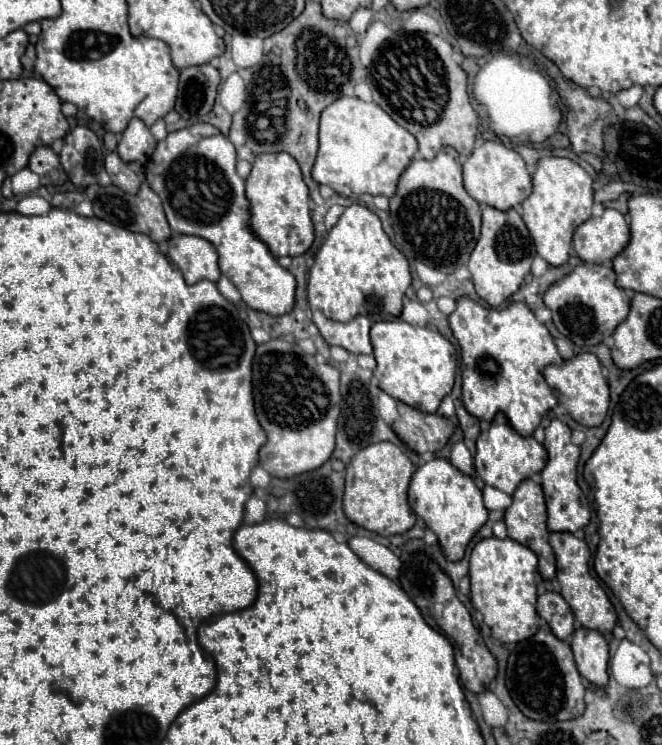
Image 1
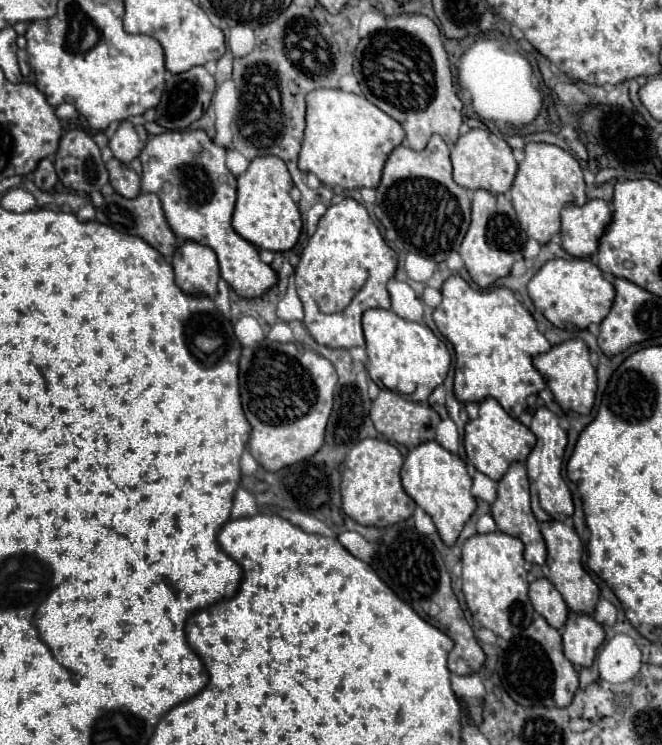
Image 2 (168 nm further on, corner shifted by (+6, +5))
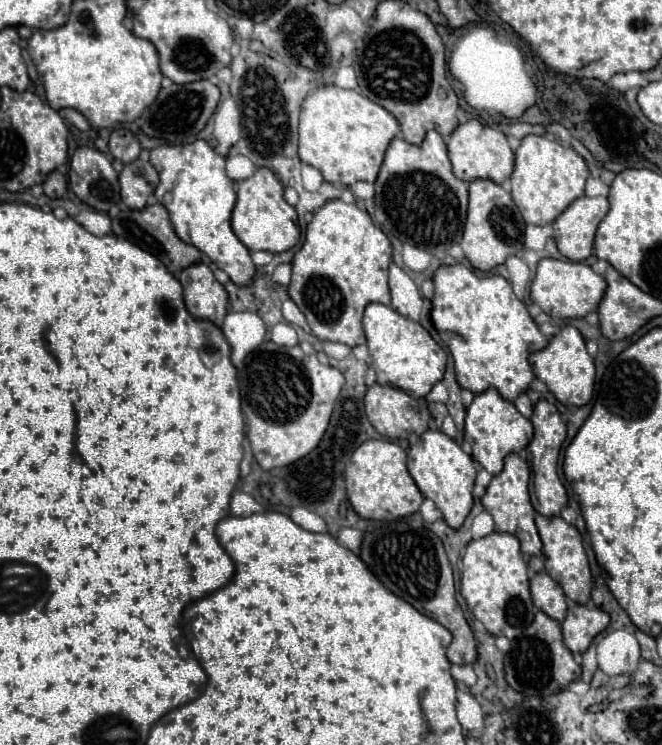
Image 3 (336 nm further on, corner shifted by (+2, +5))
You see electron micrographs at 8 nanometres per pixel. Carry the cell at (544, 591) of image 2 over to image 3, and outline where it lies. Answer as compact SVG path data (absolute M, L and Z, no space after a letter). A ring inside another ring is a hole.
M537 573L531 579L531 597L537 609L547 613L555 621L563 621L567 613L567 603L565 603L565 593L555 583L547 573Z

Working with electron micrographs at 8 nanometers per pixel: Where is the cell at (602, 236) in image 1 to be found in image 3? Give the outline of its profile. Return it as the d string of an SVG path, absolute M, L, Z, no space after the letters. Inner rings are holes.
M579 197L553 223L553 239L571 261L585 261L593 251L599 223L607 215L607 197Z

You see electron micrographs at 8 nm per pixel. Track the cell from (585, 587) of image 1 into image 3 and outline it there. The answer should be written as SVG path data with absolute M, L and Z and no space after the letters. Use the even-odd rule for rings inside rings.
M537 515L535 517L541 541L543 541L543 553L545 553L545 571L561 585L563 593L581 605L587 605L591 599L591 589L593 589L593 579L591 579L591 571L589 571L589 561L583 549L583 541L581 541L581 533L565 523L561 517L545 517L545 515Z

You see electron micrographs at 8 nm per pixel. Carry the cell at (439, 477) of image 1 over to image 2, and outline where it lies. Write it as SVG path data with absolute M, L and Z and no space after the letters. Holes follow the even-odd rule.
M425 441L409 451L401 469L401 481L407 495L431 515L441 539L447 545L453 545L469 521L473 511L477 509L477 501L471 495L471 477L467 473L467 465L459 455L443 449L437 441Z

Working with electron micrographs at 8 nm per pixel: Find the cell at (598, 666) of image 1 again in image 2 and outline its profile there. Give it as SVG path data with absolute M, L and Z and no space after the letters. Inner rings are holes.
M569 613L561 637L563 637L563 653L567 653L567 659L581 667L589 667L593 663L597 647L605 639L605 631L591 615Z

